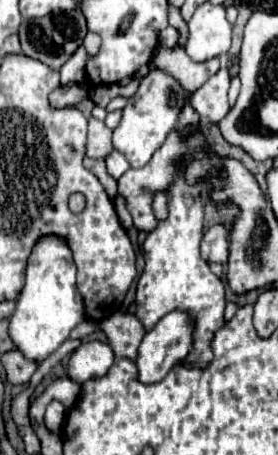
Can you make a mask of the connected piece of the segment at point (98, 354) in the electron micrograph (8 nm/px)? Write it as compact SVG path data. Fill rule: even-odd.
M93 340L83 342L69 360L69 378L83 384L89 378L103 376L113 362L113 350L109 344Z

